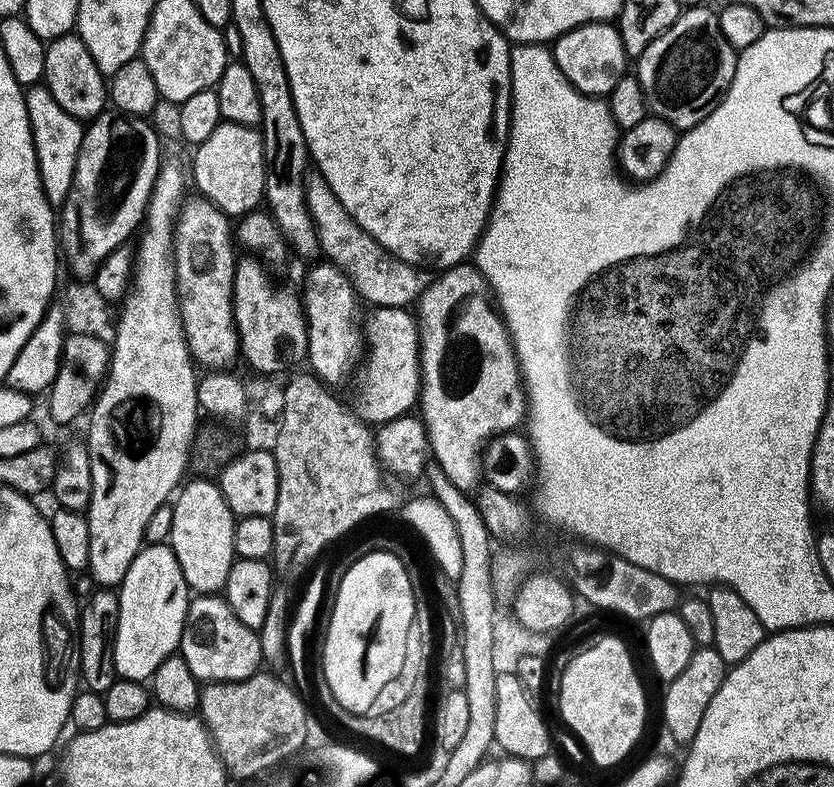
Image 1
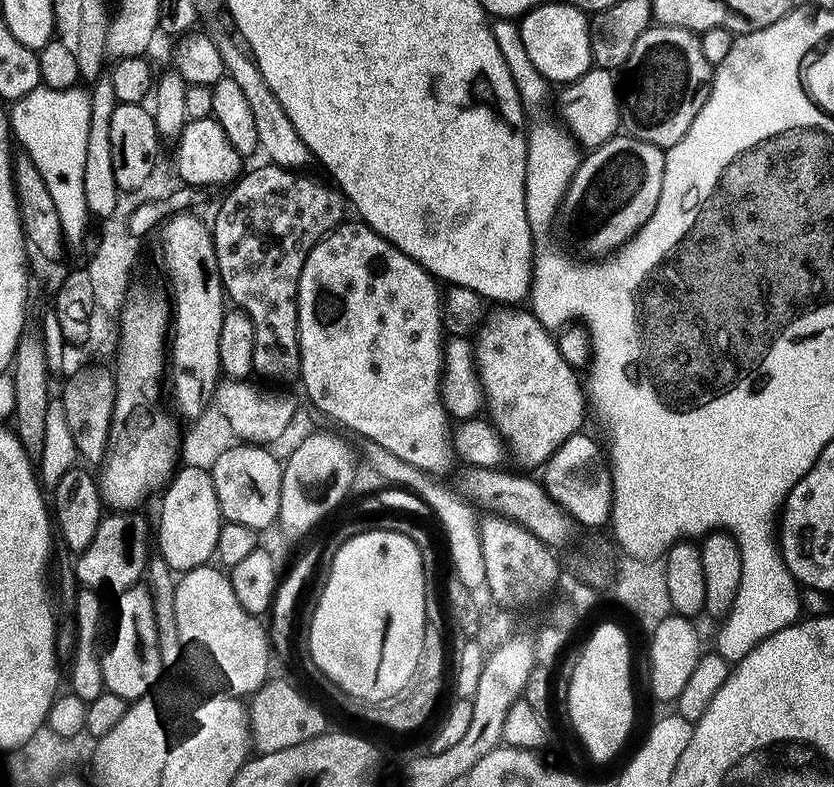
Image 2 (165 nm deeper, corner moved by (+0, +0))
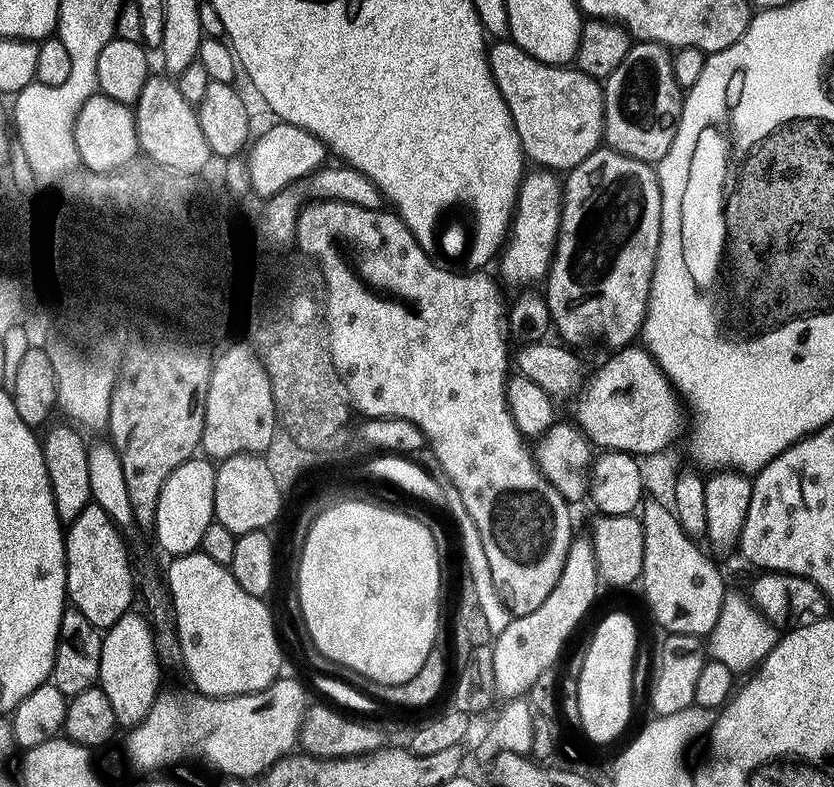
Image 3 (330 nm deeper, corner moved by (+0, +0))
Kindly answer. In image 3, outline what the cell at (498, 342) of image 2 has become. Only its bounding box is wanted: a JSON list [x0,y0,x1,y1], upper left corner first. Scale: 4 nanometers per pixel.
[574,346,681,458]

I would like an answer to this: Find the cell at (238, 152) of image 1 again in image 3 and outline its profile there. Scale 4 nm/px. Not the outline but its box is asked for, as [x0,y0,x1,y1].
[134,75,212,172]

